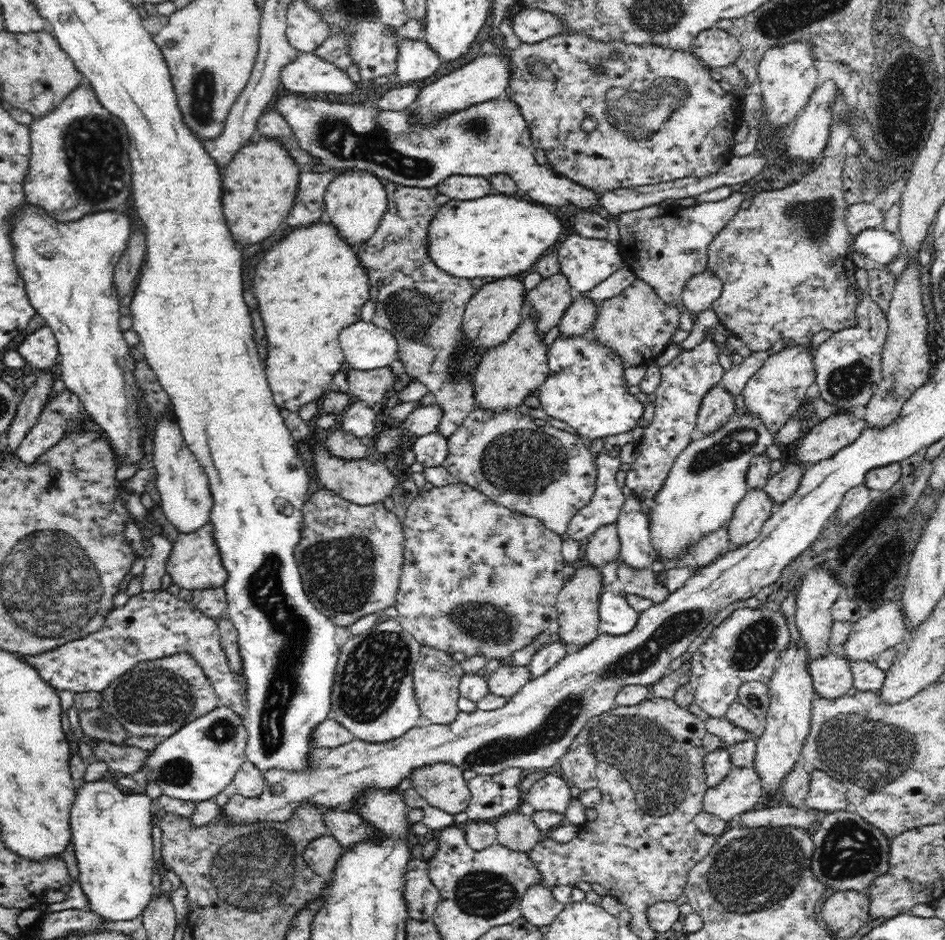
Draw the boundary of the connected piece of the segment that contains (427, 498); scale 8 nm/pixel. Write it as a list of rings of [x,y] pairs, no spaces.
[[[454,483],[436,486],[429,491],[423,491],[408,505],[404,516],[403,533],[405,534],[404,570],[400,578],[400,586],[396,595],[394,608],[398,610],[396,620],[421,647],[436,648],[449,653],[462,653],[466,658],[483,656],[486,659],[498,661],[508,659],[516,650],[526,648],[543,632],[551,632],[557,623],[557,596],[565,585],[562,570],[568,563],[564,560],[562,550],[563,540],[559,534],[544,526],[544,523],[532,516],[526,516],[518,511],[506,508],[490,500],[483,492],[464,483]]]

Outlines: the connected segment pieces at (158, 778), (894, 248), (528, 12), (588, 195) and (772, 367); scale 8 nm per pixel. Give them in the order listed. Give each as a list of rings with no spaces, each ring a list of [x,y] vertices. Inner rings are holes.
[[[224,705],[189,721],[165,738],[149,755],[144,766],[166,795],[178,800],[204,802],[215,799],[230,784],[247,761],[247,728],[239,713]]]
[[[865,229],[853,240],[853,244],[848,244],[848,252],[853,254],[854,250],[862,254],[863,257],[870,258],[878,264],[888,265],[892,260],[900,256],[900,248],[902,248],[902,242],[898,234],[889,232],[884,229]]]
[[[536,8],[522,9],[512,18],[514,34],[523,42],[534,44],[564,32],[563,24],[551,12]]]
[[[298,94],[297,96],[292,95],[280,98],[280,100],[278,100],[278,104],[276,104],[276,108],[278,108],[278,112],[282,114],[282,117],[286,119],[288,126],[292,127],[292,132],[295,139],[298,141],[298,144],[300,144],[301,149],[309,153],[310,164],[308,167],[305,167],[305,169],[308,169],[310,172],[358,169],[360,171],[368,171],[372,173],[372,175],[378,177],[378,179],[384,180],[384,182],[391,181],[392,183],[400,184],[406,187],[417,188],[437,187],[442,180],[445,180],[449,176],[455,175],[480,176],[488,179],[490,176],[494,176],[496,174],[504,174],[510,176],[514,180],[517,185],[517,189],[528,192],[529,200],[534,198],[534,202],[537,204],[542,202],[542,206],[548,206],[548,204],[550,204],[550,206],[566,206],[566,204],[570,202],[570,204],[576,204],[578,208],[582,208],[582,211],[586,211],[588,208],[594,209],[594,206],[598,206],[598,204],[600,204],[599,194],[594,194],[594,191],[591,189],[582,187],[580,184],[572,182],[572,180],[564,177],[563,175],[556,174],[550,166],[538,166],[538,163],[536,163],[534,158],[536,148],[534,144],[532,144],[528,125],[520,112],[519,106],[514,100],[504,98],[503,96],[494,100],[481,101],[480,104],[469,105],[468,108],[458,110],[458,112],[448,112],[448,114],[438,117],[437,120],[432,122],[432,124],[428,125],[419,124],[418,118],[414,116],[414,112],[411,112],[410,109],[384,109],[378,108],[375,104],[364,104],[364,106],[348,106],[347,103],[338,104],[338,102],[336,102],[336,104],[330,104],[330,102],[326,102],[326,100],[322,99],[306,100],[306,98],[298,98]]]
[[[787,344],[780,352],[770,355],[754,378],[745,384],[744,408],[751,416],[758,416],[772,434],[779,432],[796,414],[806,401],[807,388],[815,382],[815,362],[808,347],[808,344]]]

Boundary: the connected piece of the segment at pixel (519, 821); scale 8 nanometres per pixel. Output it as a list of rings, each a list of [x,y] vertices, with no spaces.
[[[521,812],[502,815],[494,820],[493,825],[497,830],[497,842],[518,852],[529,853],[546,835],[535,825],[531,816]]]

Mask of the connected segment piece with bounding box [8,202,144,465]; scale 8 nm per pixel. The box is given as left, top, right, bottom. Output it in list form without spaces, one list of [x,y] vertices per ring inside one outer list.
[[[25,202],[18,209],[14,210],[9,216],[8,222],[8,240],[12,243],[12,260],[16,263],[16,270],[20,272],[21,279],[25,283],[25,294],[28,295],[28,302],[32,305],[33,310],[36,311],[45,320],[45,325],[48,325],[52,329],[54,336],[56,337],[59,350],[58,365],[56,371],[59,378],[64,381],[65,388],[76,393],[79,396],[81,403],[87,409],[87,413],[94,419],[96,424],[100,425],[100,428],[104,432],[107,432],[107,440],[109,445],[114,452],[115,456],[122,457],[122,460],[118,462],[122,464],[134,464],[134,462],[140,462],[144,458],[144,447],[140,445],[140,432],[141,432],[141,413],[139,412],[140,406],[137,402],[137,388],[136,379],[132,374],[133,365],[135,364],[134,357],[130,355],[131,346],[125,341],[123,337],[123,331],[118,325],[118,319],[120,318],[120,304],[118,303],[118,292],[115,286],[115,266],[123,255],[123,252],[128,246],[130,235],[133,233],[132,226],[130,225],[131,220],[123,211],[115,212],[100,212],[100,214],[88,214],[81,220],[75,221],[74,223],[60,223],[56,219],[46,214],[44,209],[38,205],[28,205]]]

